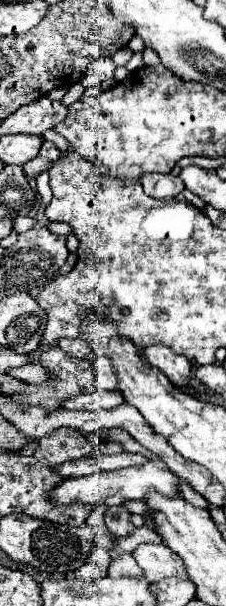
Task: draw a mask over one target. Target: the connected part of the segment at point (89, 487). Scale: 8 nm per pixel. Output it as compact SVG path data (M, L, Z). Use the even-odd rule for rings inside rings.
M150 460L142 466L134 468L122 468L122 470L112 470L112 472L96 472L92 476L82 476L82 478L68 478L62 480L56 488L52 488L50 498L58 504L68 504L68 502L84 502L84 504L98 504L100 498L108 496L126 496L130 500L144 500L146 494L154 488L158 494L164 494L166 498L174 498L180 494L178 486L178 476L168 470L168 466L162 460Z

